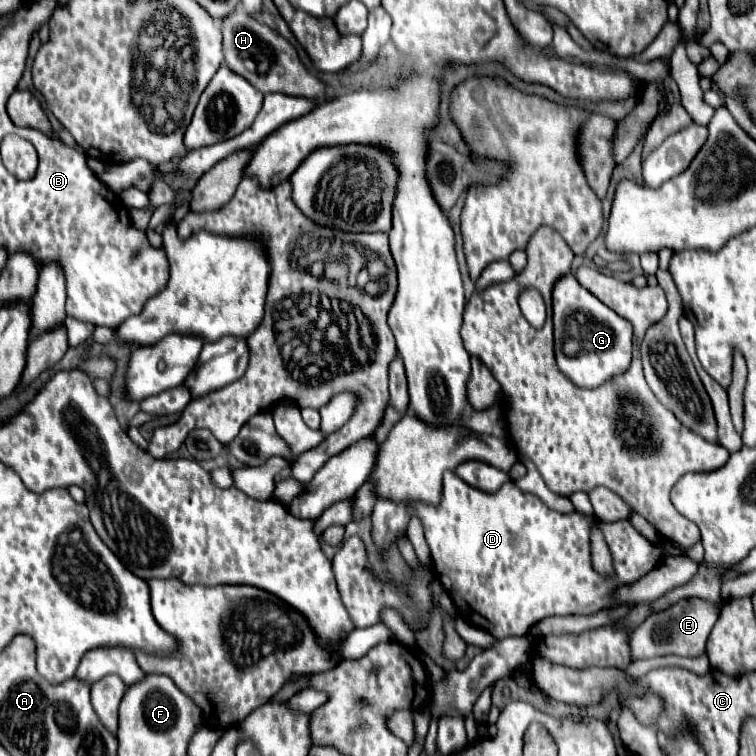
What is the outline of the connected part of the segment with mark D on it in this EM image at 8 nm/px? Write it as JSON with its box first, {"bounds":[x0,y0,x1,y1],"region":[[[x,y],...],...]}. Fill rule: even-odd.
{"bounds":[413,472,663,640],"region":[[[445,472],[439,506],[413,502],[413,512],[423,524],[425,540],[431,550],[433,570],[439,574],[441,586],[451,596],[457,614],[471,618],[471,622],[475,622],[473,626],[483,628],[497,640],[507,636],[525,636],[533,624],[549,616],[591,616],[599,610],[617,608],[619,602],[613,600],[613,592],[619,586],[629,586],[641,580],[663,560],[661,550],[647,542],[629,520],[605,524],[595,516],[583,516],[579,512],[553,512],[535,494],[519,490],[511,480],[505,482],[497,492],[489,494],[465,484],[455,472]],[[591,526],[601,526],[605,542],[611,546],[615,570],[613,576],[595,572],[591,564]]]}

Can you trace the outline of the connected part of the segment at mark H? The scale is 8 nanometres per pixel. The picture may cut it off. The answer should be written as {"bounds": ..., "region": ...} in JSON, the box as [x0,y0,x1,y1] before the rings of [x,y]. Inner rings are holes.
{"bounds":[223,10,325,102],"region":[[[235,10],[223,20],[223,52],[225,64],[251,82],[261,94],[279,92],[285,96],[303,96],[313,102],[325,98],[325,84],[303,66],[297,50],[279,32],[245,16],[241,10]]]}

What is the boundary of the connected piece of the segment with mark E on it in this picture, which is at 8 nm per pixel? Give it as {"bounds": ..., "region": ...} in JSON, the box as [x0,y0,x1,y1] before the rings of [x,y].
{"bounds":[631,598,719,660],"region":[[[685,598],[667,612],[649,616],[633,634],[631,634],[631,658],[643,660],[643,658],[655,658],[655,656],[685,656],[685,658],[697,658],[705,654],[705,644],[711,634],[711,628],[715,626],[719,618],[719,608],[705,604],[697,598]]]}

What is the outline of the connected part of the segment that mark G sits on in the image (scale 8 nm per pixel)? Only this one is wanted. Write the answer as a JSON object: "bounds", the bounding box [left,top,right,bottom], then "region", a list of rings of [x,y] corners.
{"bounds":[553,274,631,388],"region":[[[573,274],[563,276],[553,288],[553,326],[555,362],[579,388],[597,388],[609,376],[623,374],[631,364],[631,324],[587,292]]]}

